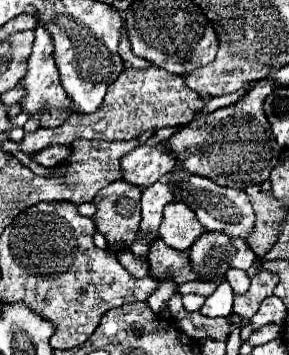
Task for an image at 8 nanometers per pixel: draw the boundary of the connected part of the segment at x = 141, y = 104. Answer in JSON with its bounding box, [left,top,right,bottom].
[20,65,204,153]

